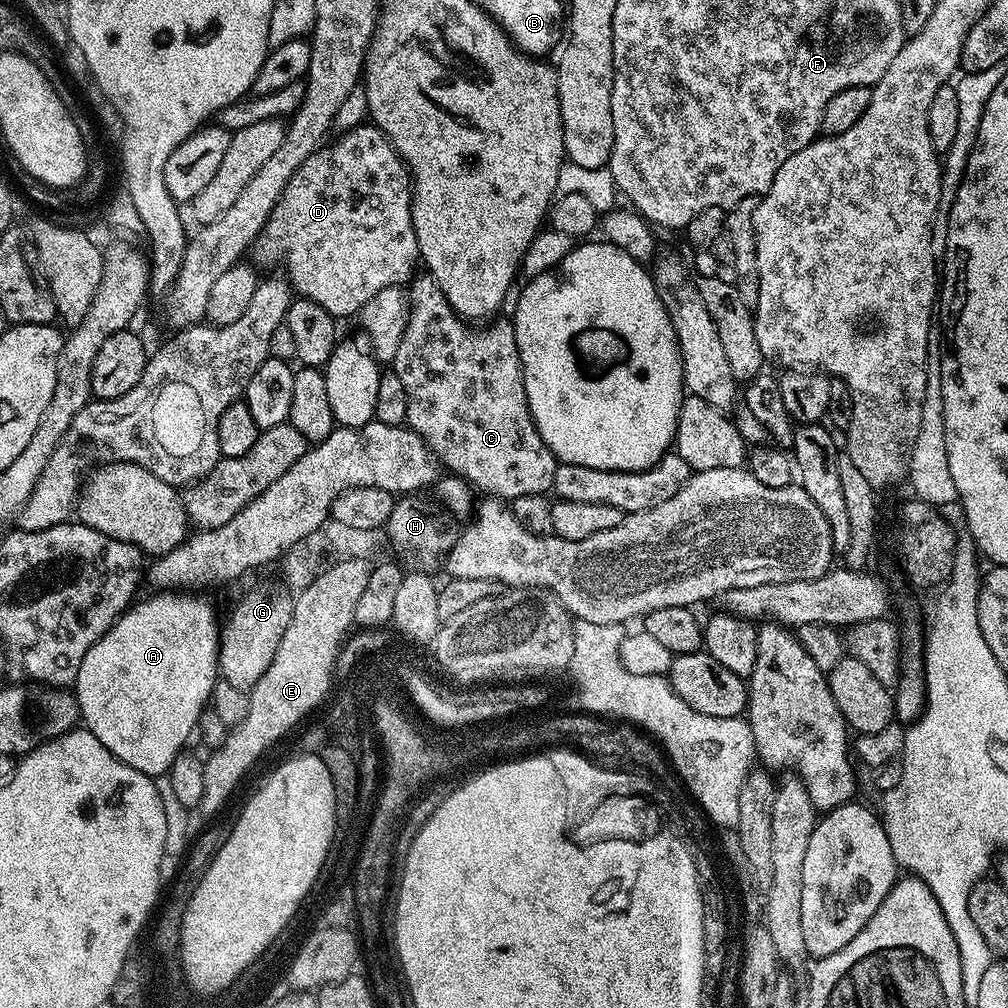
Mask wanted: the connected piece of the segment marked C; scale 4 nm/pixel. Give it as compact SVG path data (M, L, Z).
M427 274L420 275L411 281L406 334L402 334L398 354L390 362L398 378L402 378L402 386L406 386L407 427L425 440L439 463L448 466L449 473L463 476L485 497L511 502L522 495L551 493L558 461L546 442L542 442L532 421L515 323L496 318L483 326L473 326L461 320L435 280Z

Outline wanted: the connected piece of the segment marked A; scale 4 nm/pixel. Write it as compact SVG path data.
M160 590L155 594L156 596L148 596L145 600L137 599L135 603L131 605L127 610L120 613L120 617L110 625L110 627L106 630L106 634L102 634L102 638L98 638L98 642L94 642L94 646L90 646L90 650L86 650L86 658L82 658L82 666L78 666L78 678L76 679L74 685L74 695L76 698L76 705L80 708L80 720L82 721L83 727L87 729L87 731L92 732L94 734L94 738L98 738L98 742L102 742L102 746L106 746L106 750L110 750L110 754L114 754L120 759L122 762L126 762L126 766L134 766L134 770L138 770L142 774L146 774L150 777L162 776L167 773L169 766L174 762L174 758L177 756L179 752L185 747L184 744L188 739L192 736L192 731L196 728L196 723L200 720L200 711L203 708L207 709L209 707L210 701L212 699L212 691L214 690L214 686L216 685L218 679L218 665L220 663L220 629L221 625L216 624L216 616L212 613L212 608L207 604L206 601L203 600L203 595L200 594L185 594L183 591L176 590Z

